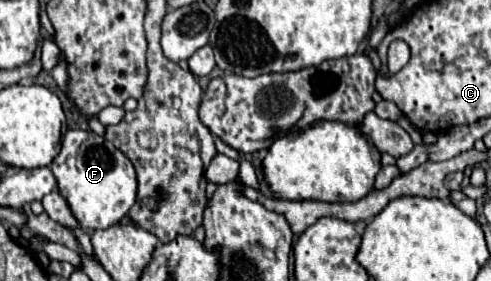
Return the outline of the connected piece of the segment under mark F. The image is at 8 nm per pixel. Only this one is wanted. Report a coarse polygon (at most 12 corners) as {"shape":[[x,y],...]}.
{"shape":[[67,129],[51,163],[83,229],[135,203],[133,163],[93,131]]}

